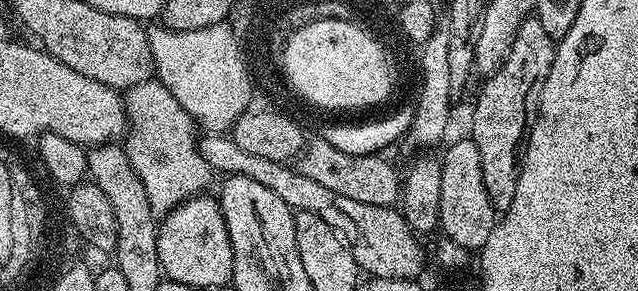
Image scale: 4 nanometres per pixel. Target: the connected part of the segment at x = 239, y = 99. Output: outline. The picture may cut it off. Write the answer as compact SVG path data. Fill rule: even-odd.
M153 25L148 28L151 57L155 79L171 91L172 97L190 114L198 128L204 123L226 123L232 128L235 120L250 106L249 98L255 92L254 84L249 84L251 71L243 69L238 58L236 43L223 27L211 25L209 29L192 30L181 33L168 31L163 25Z

